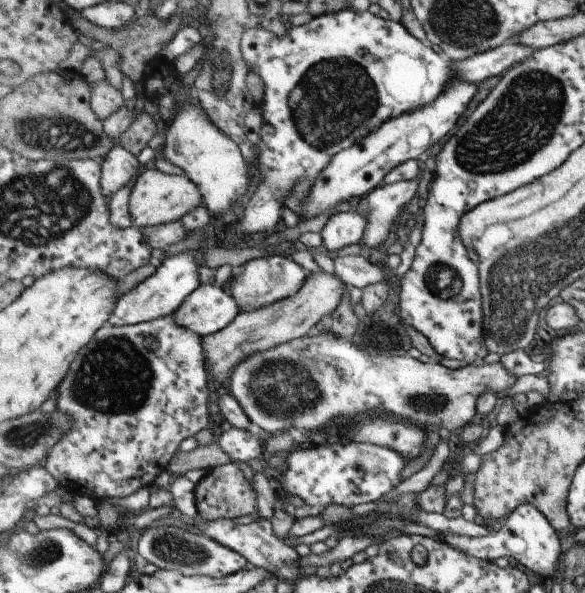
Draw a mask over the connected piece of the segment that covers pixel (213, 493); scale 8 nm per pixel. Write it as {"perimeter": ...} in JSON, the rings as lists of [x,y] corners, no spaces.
{"perimeter":[[[236,462],[213,468],[197,483],[196,504],[199,516],[210,521],[213,519],[233,519],[238,516],[258,516],[258,494],[249,482],[248,470]]]}

